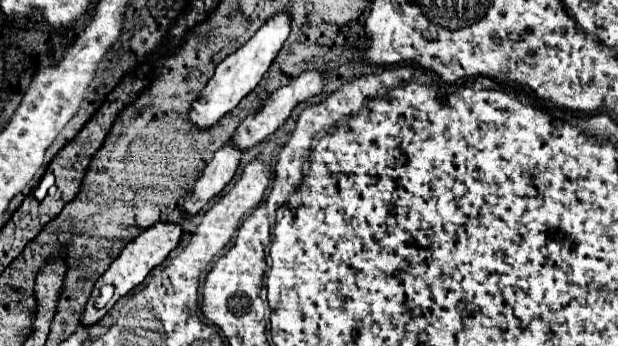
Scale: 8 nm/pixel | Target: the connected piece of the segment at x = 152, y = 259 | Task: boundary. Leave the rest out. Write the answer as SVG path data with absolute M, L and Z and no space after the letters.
M159 222L159 224L153 224L151 228L147 228L147 230L143 230L135 240L131 240L123 250L121 250L121 254L113 260L113 264L109 266L109 270L97 280L97 284L95 284L95 290L93 290L93 296L91 298L97 298L97 294L101 292L101 288L103 286L107 286L107 284L111 284L113 288L115 288L115 294L113 294L113 298L107 302L107 306L105 308L101 308L101 310L97 310L95 306L91 306L93 302L87 302L87 308L85 308L85 314L81 316L81 322L83 324L95 324L97 320L101 320L103 316L105 316L105 312L121 298L121 296L125 296L125 294L129 294L135 286L139 286L143 280L145 280L145 276L155 268L155 266L159 266L167 256L169 256L169 252L171 250L175 250L177 248L177 244L179 244L179 240L181 240L181 234L183 234L183 230L181 230L181 226L179 224L169 224L169 222Z

